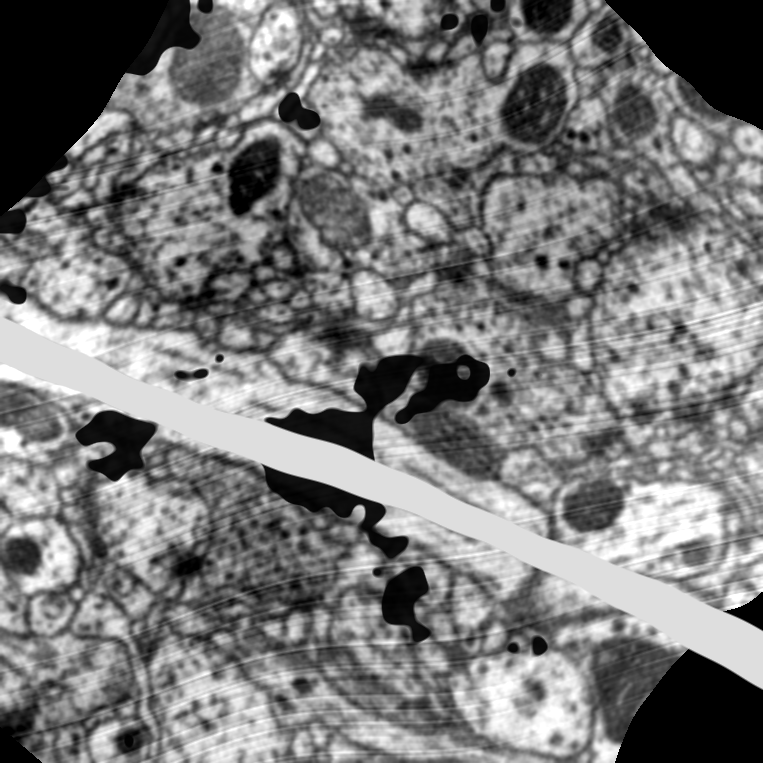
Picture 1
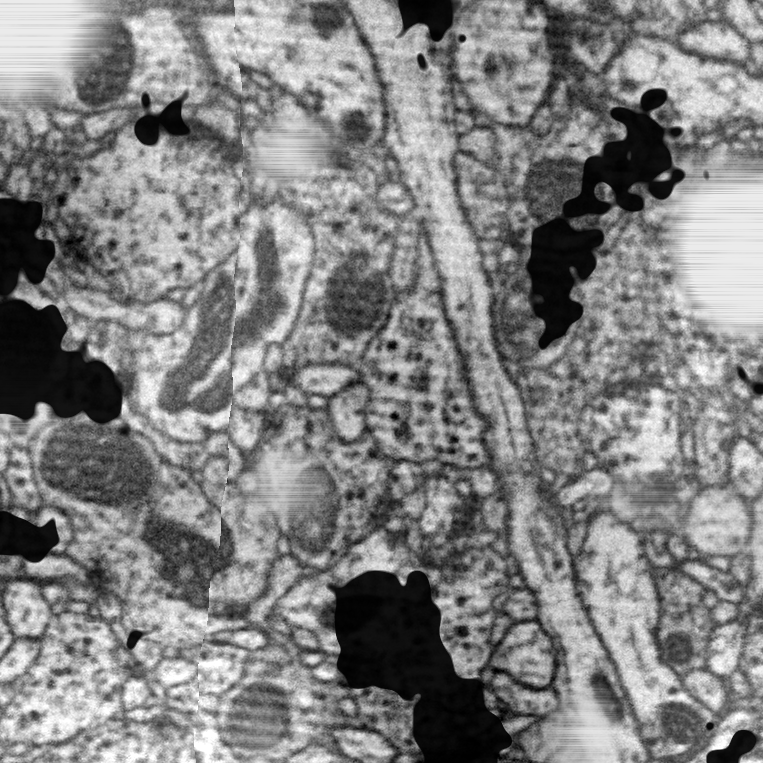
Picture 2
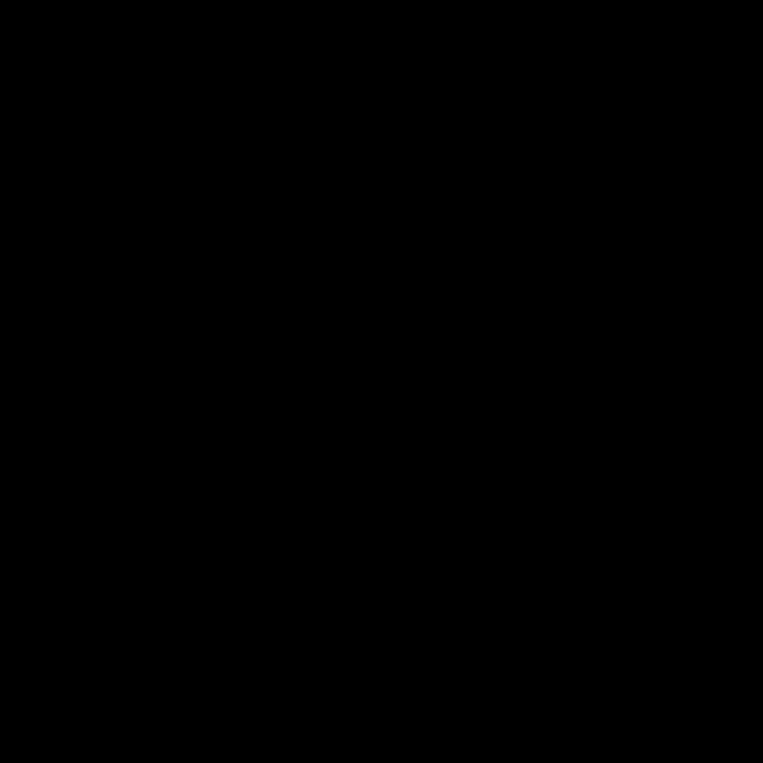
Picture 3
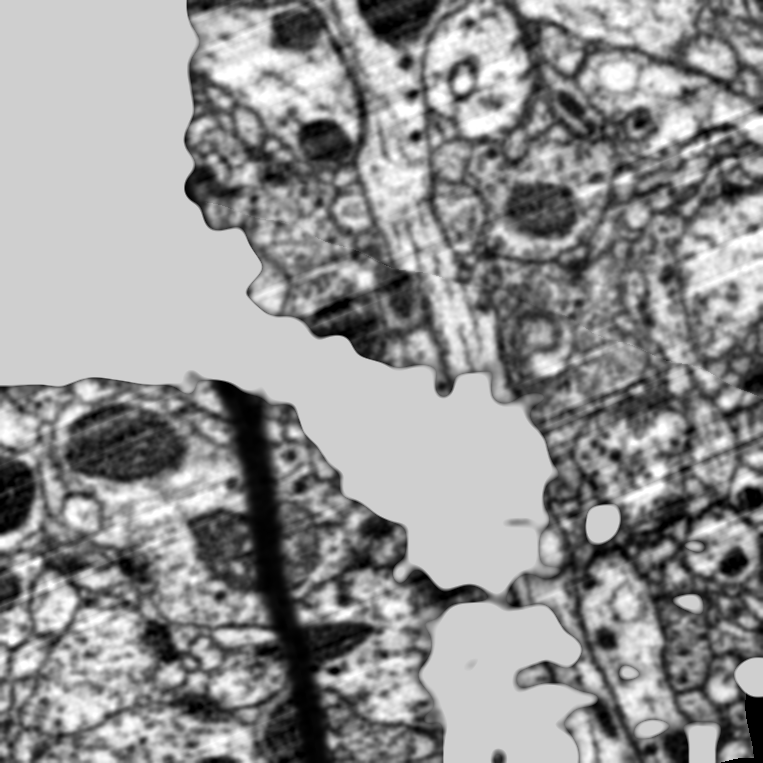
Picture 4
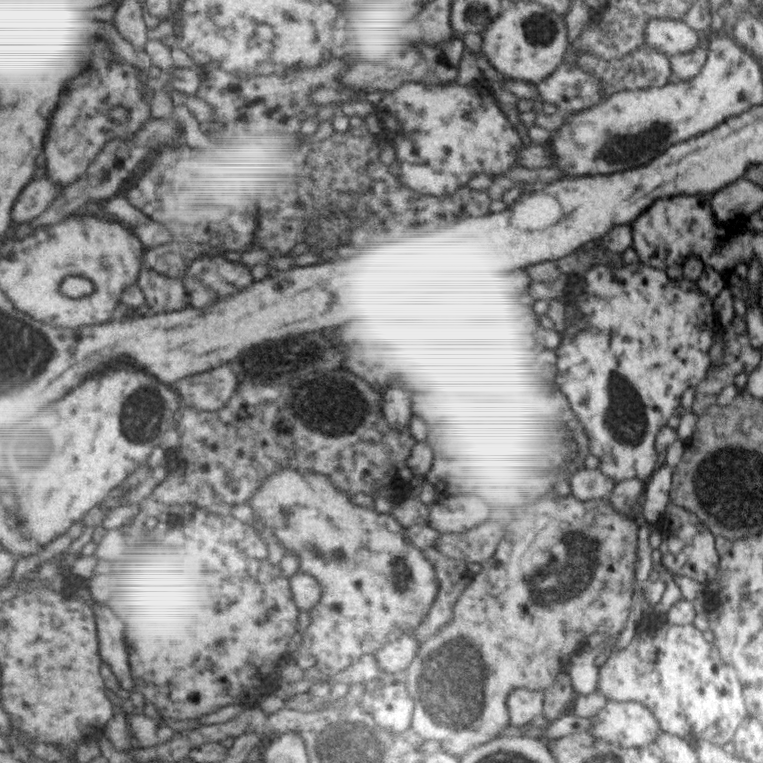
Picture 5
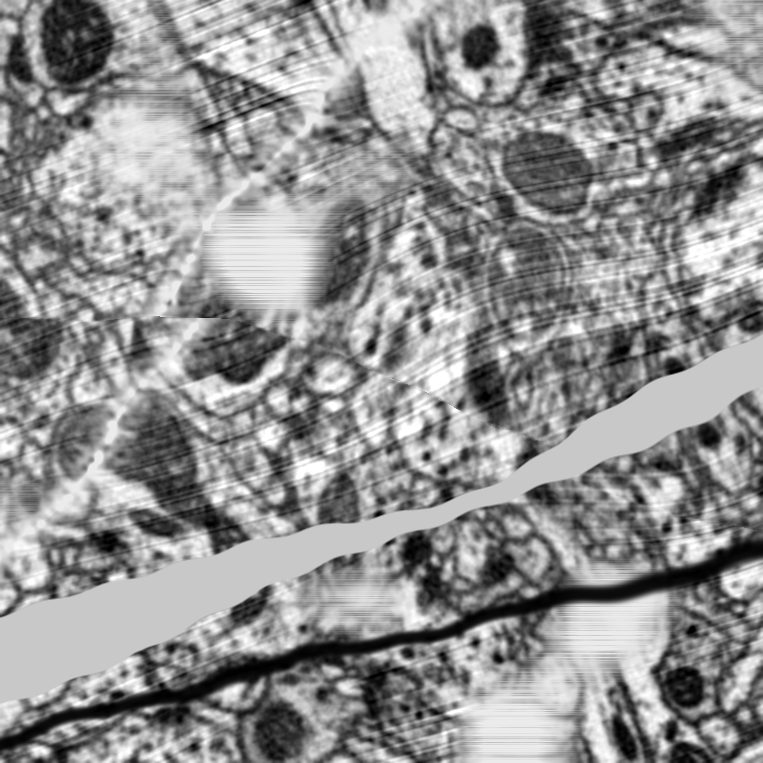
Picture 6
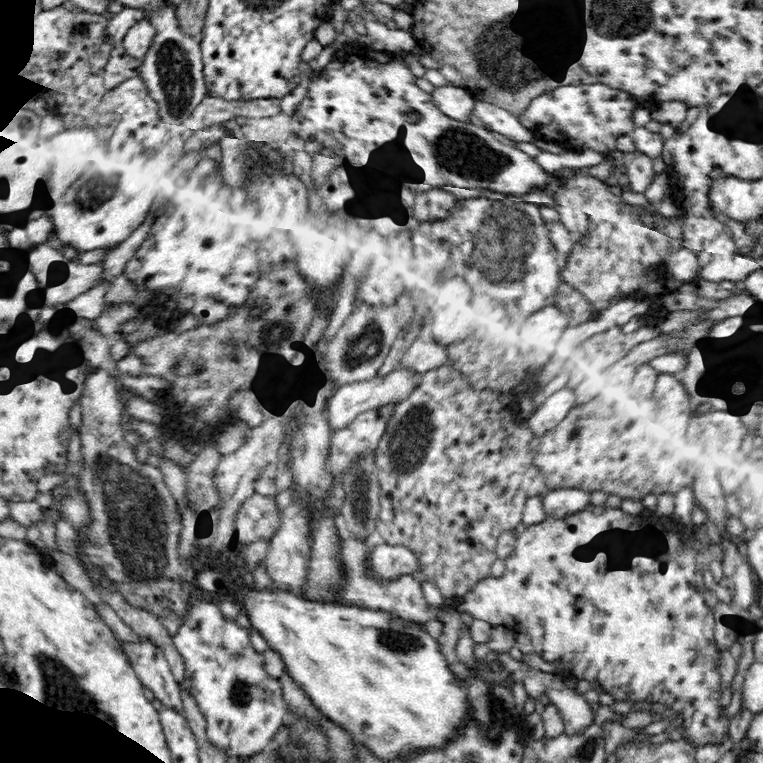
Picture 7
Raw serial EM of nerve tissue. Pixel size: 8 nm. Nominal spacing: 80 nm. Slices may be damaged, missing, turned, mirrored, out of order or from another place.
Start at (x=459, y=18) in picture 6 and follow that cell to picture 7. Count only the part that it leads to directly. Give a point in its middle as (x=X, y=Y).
(x=241, y=706)

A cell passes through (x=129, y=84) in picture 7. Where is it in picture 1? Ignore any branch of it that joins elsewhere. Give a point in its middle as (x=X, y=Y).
(x=25, y=491)

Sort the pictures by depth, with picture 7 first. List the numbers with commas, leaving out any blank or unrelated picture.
7, 1, 5, 4, 2, 6

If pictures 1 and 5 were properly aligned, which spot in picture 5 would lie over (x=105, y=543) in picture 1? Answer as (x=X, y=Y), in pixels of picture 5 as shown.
(x=479, y=97)

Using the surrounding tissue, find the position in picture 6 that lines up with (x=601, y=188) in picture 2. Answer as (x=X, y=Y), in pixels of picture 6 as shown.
(x=584, y=173)

